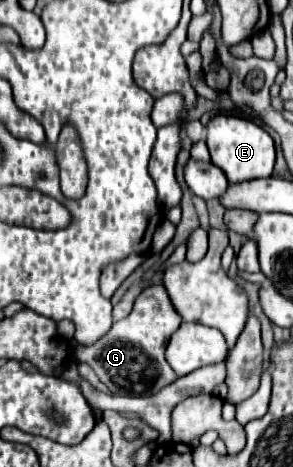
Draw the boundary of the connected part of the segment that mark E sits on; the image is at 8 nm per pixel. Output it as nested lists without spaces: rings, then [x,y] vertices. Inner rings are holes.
[[[215,114],[207,124],[207,148],[211,152],[211,162],[225,172],[229,184],[253,178],[269,178],[273,172],[275,164],[273,138],[251,120],[229,114]]]

